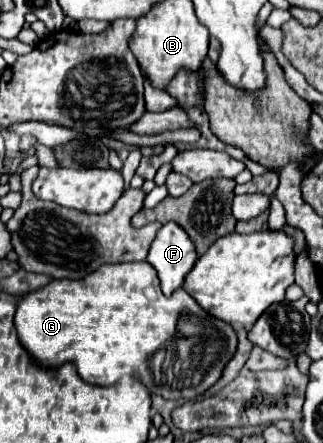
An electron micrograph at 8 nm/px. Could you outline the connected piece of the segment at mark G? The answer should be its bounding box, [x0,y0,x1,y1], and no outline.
[16,262,238,400]

